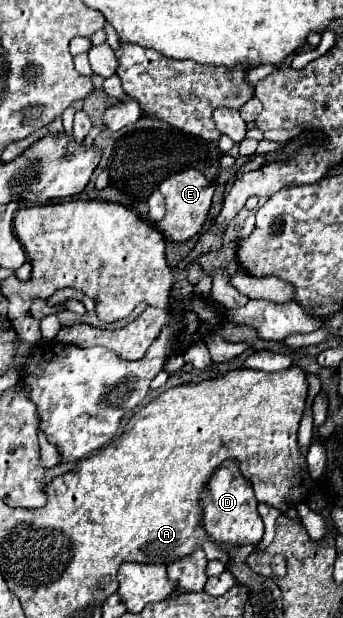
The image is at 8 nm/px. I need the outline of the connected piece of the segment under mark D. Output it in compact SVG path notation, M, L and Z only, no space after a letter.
M221 466L207 482L207 496L203 506L203 528L213 542L219 544L257 544L263 538L263 520L257 512L257 500L249 480L241 476L237 468Z

